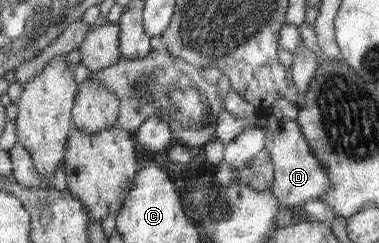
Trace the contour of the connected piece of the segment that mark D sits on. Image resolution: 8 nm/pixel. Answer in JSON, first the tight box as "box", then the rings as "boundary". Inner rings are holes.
{"box":[266,116,333,209],"boundary":[[[270,116],[266,122],[267,140],[266,148],[275,165],[275,181],[273,182],[273,193],[279,197],[279,203],[284,209],[298,209],[307,200],[315,200],[333,189],[330,173],[319,157],[315,157],[311,143],[303,133],[303,127],[297,119],[275,118]]]}

